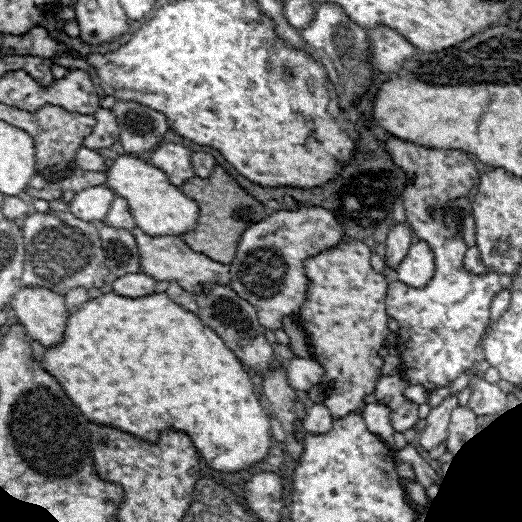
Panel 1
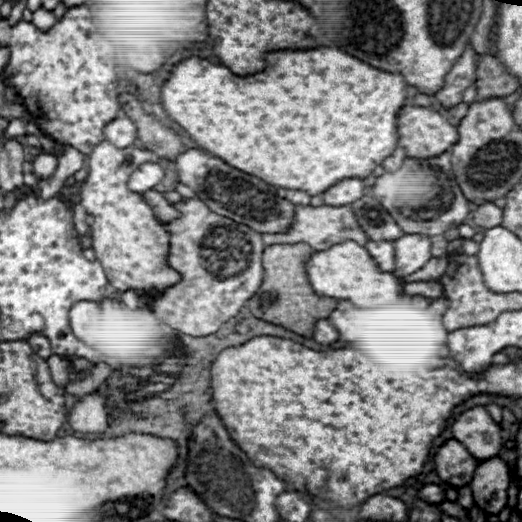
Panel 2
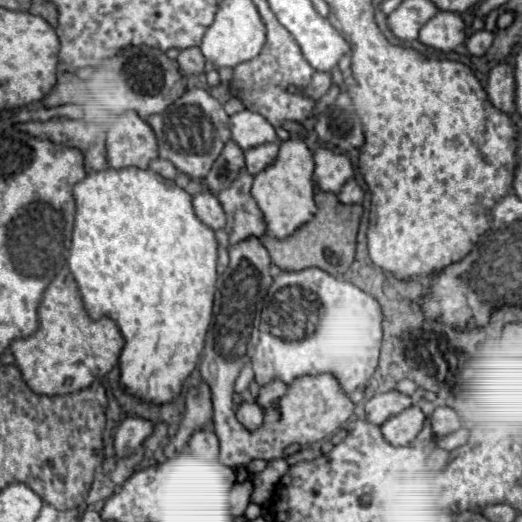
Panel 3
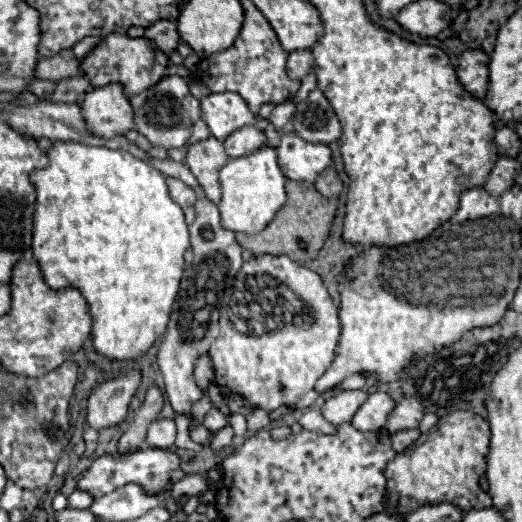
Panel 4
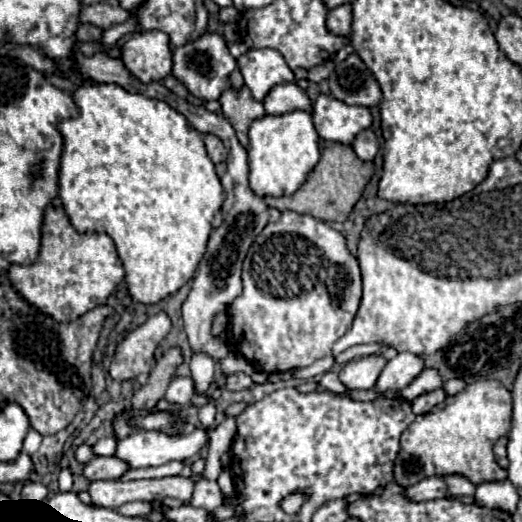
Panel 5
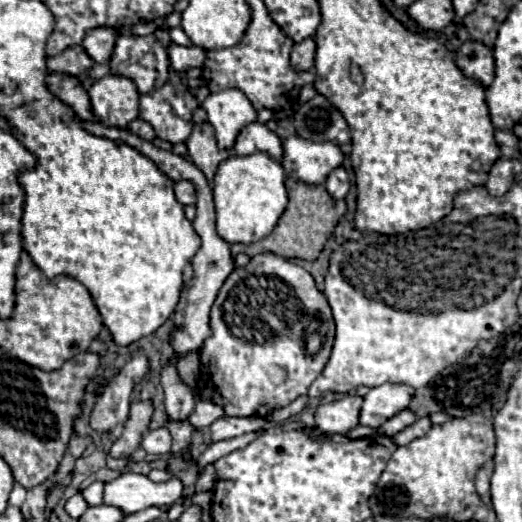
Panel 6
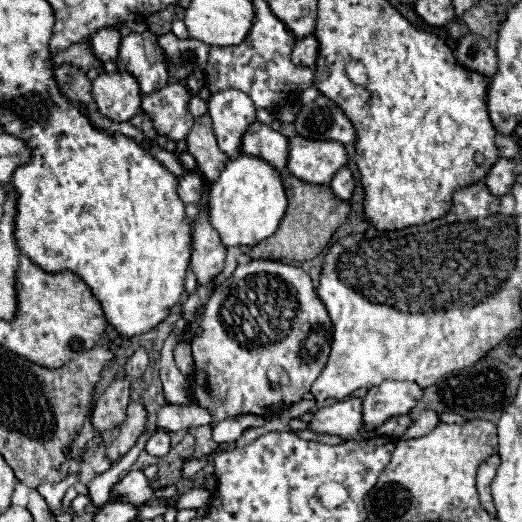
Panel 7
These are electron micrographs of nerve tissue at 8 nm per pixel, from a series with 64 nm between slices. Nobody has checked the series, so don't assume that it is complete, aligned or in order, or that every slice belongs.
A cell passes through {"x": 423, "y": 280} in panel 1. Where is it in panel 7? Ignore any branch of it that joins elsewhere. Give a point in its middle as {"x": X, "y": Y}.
{"x": 388, "y": 400}

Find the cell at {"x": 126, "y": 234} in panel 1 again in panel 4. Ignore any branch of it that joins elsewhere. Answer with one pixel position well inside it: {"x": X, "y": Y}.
{"x": 200, "y": 132}

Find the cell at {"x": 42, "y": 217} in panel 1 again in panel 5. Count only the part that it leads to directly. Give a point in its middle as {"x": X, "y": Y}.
{"x": 203, "y": 66}

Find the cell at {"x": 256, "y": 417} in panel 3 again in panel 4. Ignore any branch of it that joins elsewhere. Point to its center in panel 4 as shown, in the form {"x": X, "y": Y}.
{"x": 215, "y": 422}

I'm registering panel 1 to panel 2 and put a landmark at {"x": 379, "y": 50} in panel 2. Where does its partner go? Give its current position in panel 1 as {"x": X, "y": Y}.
{"x": 46, "y": 400}

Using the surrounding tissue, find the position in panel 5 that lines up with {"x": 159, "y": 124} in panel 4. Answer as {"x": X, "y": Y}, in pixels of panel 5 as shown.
{"x": 195, "y": 78}

